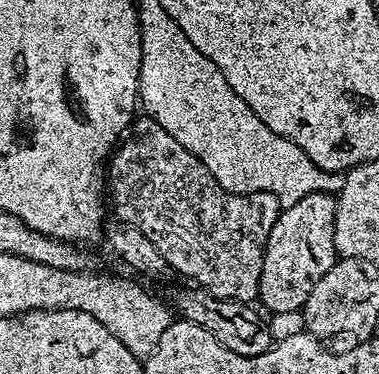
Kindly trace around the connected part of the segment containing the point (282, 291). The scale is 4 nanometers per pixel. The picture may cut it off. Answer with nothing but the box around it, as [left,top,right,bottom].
[258,192,339,313]

